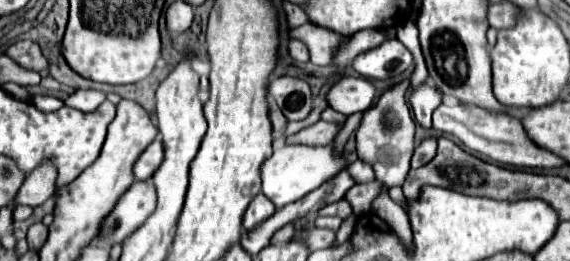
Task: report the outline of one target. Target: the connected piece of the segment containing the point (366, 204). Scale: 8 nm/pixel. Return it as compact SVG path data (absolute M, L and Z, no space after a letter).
M375 178L373 182L355 184L355 186L347 192L345 200L351 204L353 212L355 212L357 216L361 216L361 214L367 214L367 212L371 210L373 200L375 200L383 190L385 190L385 186Z

